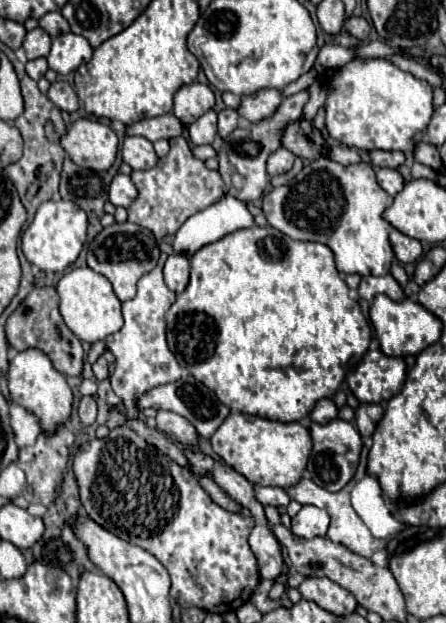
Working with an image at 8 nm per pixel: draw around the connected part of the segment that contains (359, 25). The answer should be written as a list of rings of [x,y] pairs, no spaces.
[[[351,16],[347,22],[345,22],[345,30],[351,34],[351,36],[357,36],[359,40],[365,40],[369,36],[369,24],[365,18],[357,18],[357,16]]]

